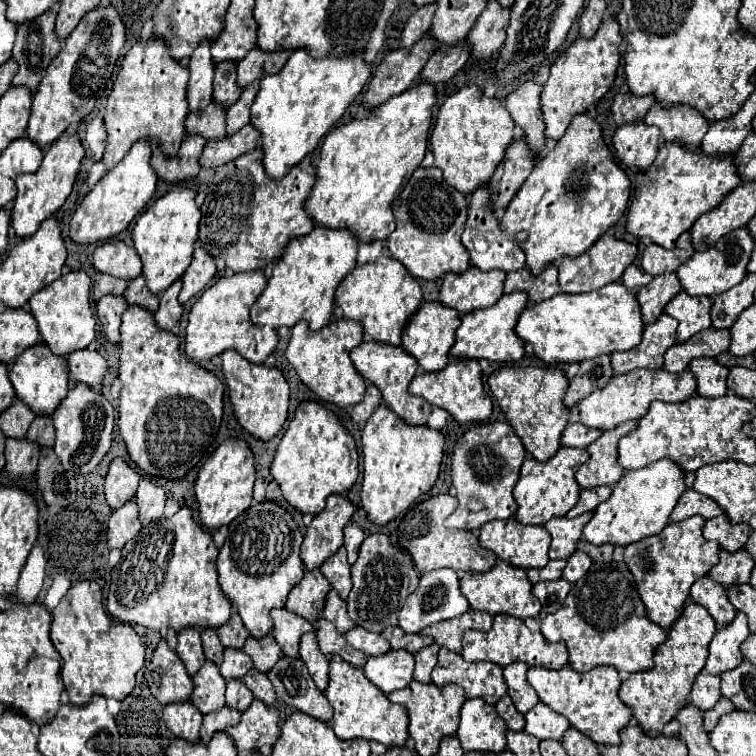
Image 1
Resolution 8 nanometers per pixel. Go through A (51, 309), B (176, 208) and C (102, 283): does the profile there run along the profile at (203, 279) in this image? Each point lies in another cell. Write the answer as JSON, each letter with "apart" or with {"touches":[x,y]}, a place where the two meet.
{"A":"apart","B":{"touches":[190,261]},"C":"apart"}

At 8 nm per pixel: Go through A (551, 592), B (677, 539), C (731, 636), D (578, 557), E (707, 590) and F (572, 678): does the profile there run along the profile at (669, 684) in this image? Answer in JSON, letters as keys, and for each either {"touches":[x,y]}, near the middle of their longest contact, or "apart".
{"A":"apart","B":{"touches":[679,616]},"C":{"touches":[707,648]},"D":"apart","E":{"touches":[706,610]},"F":{"touches":[622,700]}}

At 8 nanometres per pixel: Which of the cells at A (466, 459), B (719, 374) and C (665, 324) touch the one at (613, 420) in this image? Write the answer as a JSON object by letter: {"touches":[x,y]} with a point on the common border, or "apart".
{"A":"apart","B":{"touches":[695,379]},"C":{"touches":[638,368]}}

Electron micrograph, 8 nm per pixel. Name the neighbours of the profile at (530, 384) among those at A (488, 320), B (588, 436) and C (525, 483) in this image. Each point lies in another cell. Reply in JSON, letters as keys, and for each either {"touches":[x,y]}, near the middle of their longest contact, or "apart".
{"A":{"touches":[510,363]},"B":{"touches":[561,434]},"C":{"touches":[546,459]}}

